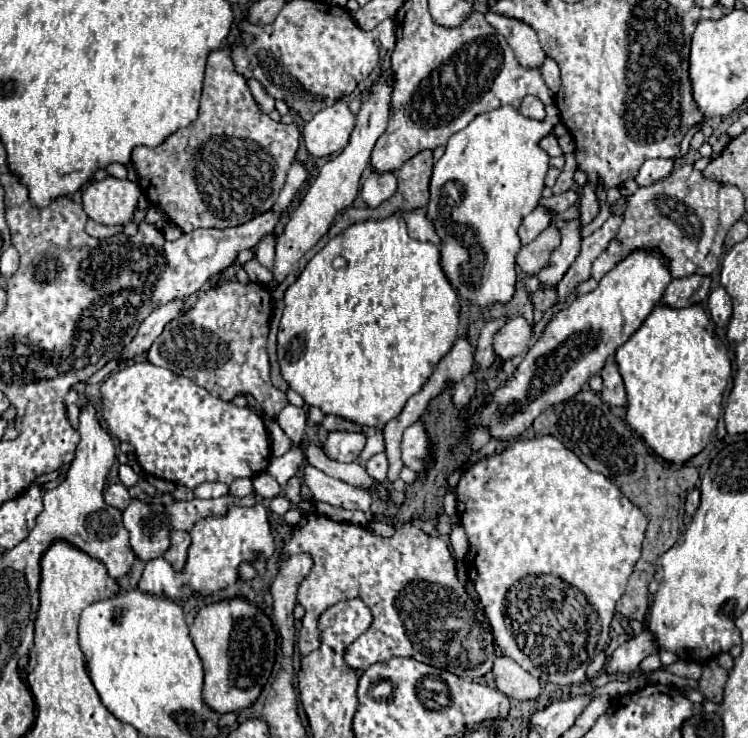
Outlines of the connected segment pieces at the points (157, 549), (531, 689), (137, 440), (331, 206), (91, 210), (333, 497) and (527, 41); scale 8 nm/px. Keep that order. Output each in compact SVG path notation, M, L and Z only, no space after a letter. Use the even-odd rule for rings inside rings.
M138 497L122 511L124 527L130 533L130 547L140 561L162 557L170 549L170 515L162 503L142 503Z
M496 657L494 659L494 681L496 689L508 695L510 699L536 699L542 693L542 687L536 677L532 677L528 671L524 671L516 661L510 657Z
M148 361L132 363L116 373L110 373L110 377L100 385L100 393L102 417L108 425L108 431L134 447L136 459L148 475L196 489L198 485L212 481L230 485L240 477L252 479L264 473L270 463L270 437L262 417L248 407L236 407L234 403L218 399L216 395L188 381L184 375L176 375Z
M382 73L380 79L374 83L370 97L362 103L362 109L356 119L356 127L350 135L346 149L338 157L334 157L322 165L316 181L310 185L300 207L294 211L294 215L286 223L282 235L278 237L276 263L274 263L274 271L272 271L276 283L282 283L294 271L292 267L298 263L298 259L328 233L338 211L342 211L344 207L350 207L352 201L356 199L358 181L360 181L362 171L370 163L372 147L376 145L376 139L384 133L384 129L388 125L388 101L390 101L390 93L392 93L392 89L388 85L388 77L390 77L390 73Z
M106 177L104 181L88 183L82 191L84 211L88 213L90 219L94 219L96 223L104 223L104 225L126 225L126 223L130 223L134 217L136 205L138 205L138 197L140 197L140 189L134 181L116 179L116 177Z
M308 465L304 469L304 481L312 489L312 495L316 501L326 501L330 505L342 507L342 509L360 509L368 511L370 509L370 493L356 489L340 479L328 477L320 469Z
M492 11L486 13L486 21L508 41L512 47L518 63L526 69L540 69L546 53L542 51L536 31L530 25L524 25L522 21L510 19L510 17L500 17Z

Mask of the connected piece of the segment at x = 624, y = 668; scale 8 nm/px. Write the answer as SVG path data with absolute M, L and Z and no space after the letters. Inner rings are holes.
M642 631L632 641L624 641L608 659L606 673L632 673L638 669L640 661L658 649L654 647L654 635L648 631Z

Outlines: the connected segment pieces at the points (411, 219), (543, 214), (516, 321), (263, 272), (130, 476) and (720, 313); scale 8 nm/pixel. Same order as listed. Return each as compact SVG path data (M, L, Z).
M421 211L406 212L403 214L404 221L408 225L408 235L418 241L430 241L434 245L440 245L440 237L436 237L432 221Z
M538 205L528 217L524 217L524 221L522 221L522 225L520 225L520 231L518 231L522 245L530 243L530 241L536 239L546 227L550 227L550 225L552 225L552 219L554 219L554 215L552 215L546 207L542 207L542 205Z
M514 317L494 335L494 351L504 361L518 357L528 349L530 337L532 337L532 325L524 317Z
M254 257L252 261L248 261L248 263L244 265L244 269L246 269L246 273L248 273L250 281L254 281L254 283L268 285L268 283L272 281L272 273L270 273L268 269L264 269L264 267L258 263L258 259L256 259L256 257Z
M120 464L118 467L118 475L120 481L126 485L126 487L134 487L134 485L140 481L138 473L136 473L130 465Z
M718 287L710 293L708 297L708 311L710 311L710 319L718 325L718 327L726 327L732 315L732 301L730 295L726 293L724 287Z

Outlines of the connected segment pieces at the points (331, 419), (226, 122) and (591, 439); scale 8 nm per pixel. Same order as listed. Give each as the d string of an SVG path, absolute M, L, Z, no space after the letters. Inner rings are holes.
M326 415L322 421L322 427L326 431L362 431L362 427L358 423L346 421L346 419L336 417L336 415Z
M224 47L208 57L198 119L188 127L178 129L174 135L170 135L162 145L154 149L136 147L132 153L132 163L138 169L138 185L142 193L148 197L148 201L154 207L162 209L168 215L168 219L176 223L184 233L190 233L198 227L242 225L254 219L256 215L270 211L286 181L286 173L294 161L298 145L300 131L294 123L284 125L260 113L246 85L246 79L234 71L230 51Z
M592 389L580 391L574 397L566 399L564 403L546 409L542 415L536 417L532 427L536 437L552 435L558 441L562 441L568 449L572 447L572 453L576 453L588 469L608 477L648 517L642 557L638 559L634 573L628 579L624 597L616 605L616 609L624 617L644 621L648 611L648 585L654 579L652 563L676 543L680 495L696 485L698 471L688 465L676 467L654 455L644 443L644 439L634 429L630 429L620 417L616 417L610 411L610 407L600 399L600 395L594 393Z

